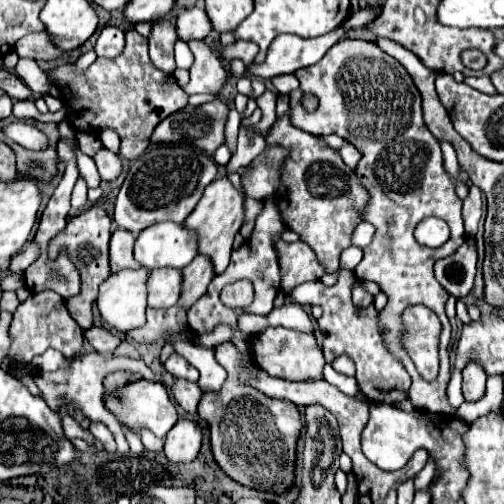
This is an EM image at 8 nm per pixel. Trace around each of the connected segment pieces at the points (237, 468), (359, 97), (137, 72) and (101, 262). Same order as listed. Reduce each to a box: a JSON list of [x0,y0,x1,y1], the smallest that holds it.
[[197,343,303,495],[289,39,465,415],[53,29,189,159],[51,205,111,329]]

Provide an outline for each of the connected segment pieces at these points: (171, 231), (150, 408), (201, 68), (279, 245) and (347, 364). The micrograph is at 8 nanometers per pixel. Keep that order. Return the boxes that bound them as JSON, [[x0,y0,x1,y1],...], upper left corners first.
[[135,221,197,269],[103,379,177,439],[185,41,227,93],[275,239,323,293],[331,355,355,375]]

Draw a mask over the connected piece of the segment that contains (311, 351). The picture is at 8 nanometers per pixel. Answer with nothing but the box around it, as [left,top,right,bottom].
[253,327,323,381]

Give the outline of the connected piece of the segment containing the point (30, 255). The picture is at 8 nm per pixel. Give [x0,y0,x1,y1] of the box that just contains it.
[9,243,39,273]

